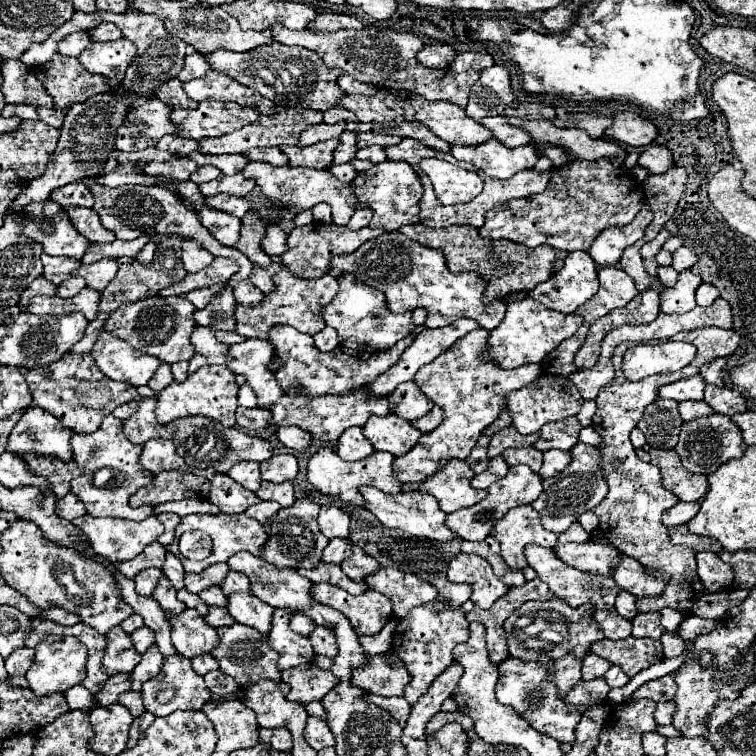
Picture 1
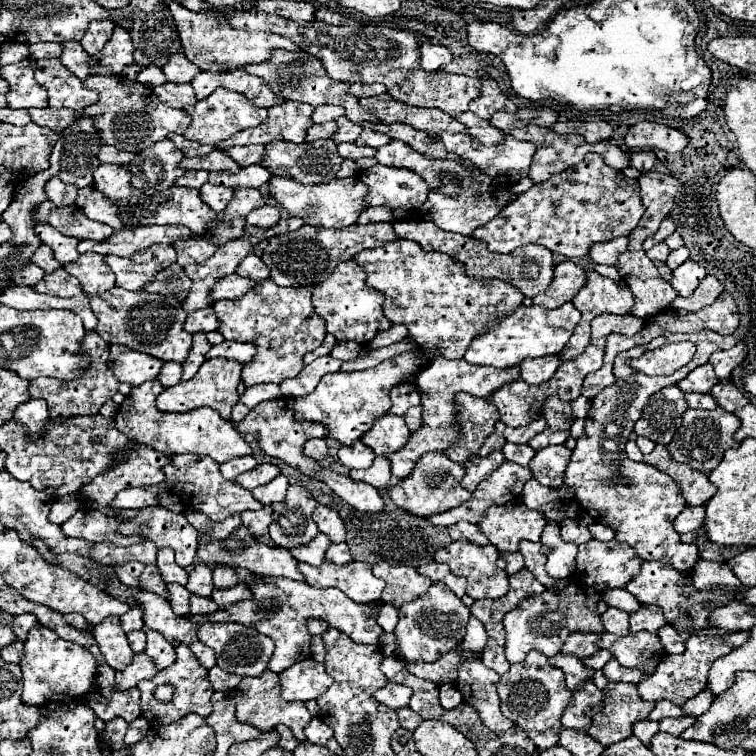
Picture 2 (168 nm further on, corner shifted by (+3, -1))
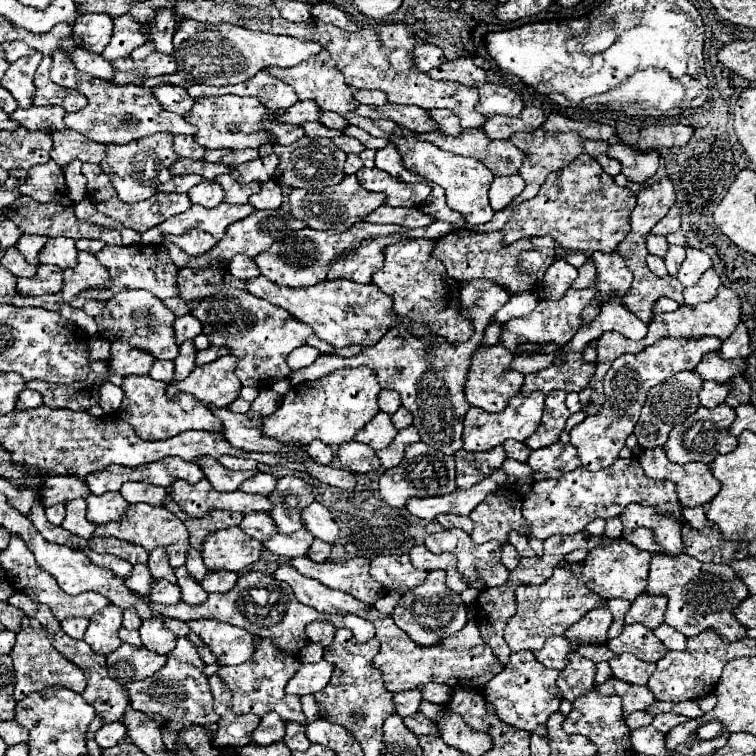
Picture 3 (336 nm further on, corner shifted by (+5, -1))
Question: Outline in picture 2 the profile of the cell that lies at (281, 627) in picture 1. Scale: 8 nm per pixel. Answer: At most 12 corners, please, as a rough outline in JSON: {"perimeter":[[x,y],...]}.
{"perimeter":[[272,579],[254,599],[194,623],[236,621],[268,635],[268,669],[311,657],[308,617],[378,645],[380,603],[340,589]]}

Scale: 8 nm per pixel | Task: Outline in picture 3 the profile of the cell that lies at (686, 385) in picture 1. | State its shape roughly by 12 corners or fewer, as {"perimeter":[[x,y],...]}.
{"perimeter":[[710,351],[698,363],[702,379],[718,383],[744,373],[746,359],[724,361]]}

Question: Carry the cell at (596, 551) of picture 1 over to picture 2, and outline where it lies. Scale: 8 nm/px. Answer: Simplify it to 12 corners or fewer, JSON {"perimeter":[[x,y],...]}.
{"perimeter":[[626,543],[578,547],[576,573],[606,591],[626,587],[642,559]]}

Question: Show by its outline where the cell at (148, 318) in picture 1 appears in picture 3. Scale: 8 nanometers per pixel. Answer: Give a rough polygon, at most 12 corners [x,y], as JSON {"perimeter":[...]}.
{"perimeter":[[144,289],[112,297],[96,319],[110,343],[176,359],[176,315]]}

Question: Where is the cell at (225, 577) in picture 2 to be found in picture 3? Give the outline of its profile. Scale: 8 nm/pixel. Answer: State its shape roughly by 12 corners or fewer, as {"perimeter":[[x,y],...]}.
{"perimeter":[[240,527],[214,531],[202,545],[208,569],[240,573],[262,543]]}

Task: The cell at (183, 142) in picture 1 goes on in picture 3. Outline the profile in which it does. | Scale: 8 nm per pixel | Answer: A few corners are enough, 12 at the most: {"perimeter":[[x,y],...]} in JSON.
{"perimeter":[[176,135],[174,151],[192,161],[204,157],[204,147],[192,135]]}

